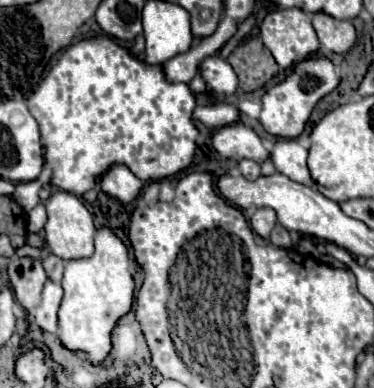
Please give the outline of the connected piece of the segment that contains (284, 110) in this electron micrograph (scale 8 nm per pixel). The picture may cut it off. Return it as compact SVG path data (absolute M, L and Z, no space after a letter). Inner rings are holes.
M302 57L300 63L296 65L294 73L290 77L286 77L286 81L274 85L272 89L268 89L264 93L264 97L262 97L262 115L260 115L262 127L274 137L284 137L284 139L298 137L304 131L306 123L308 123L310 111L338 83L340 83L340 79L334 73L334 65L326 57Z

